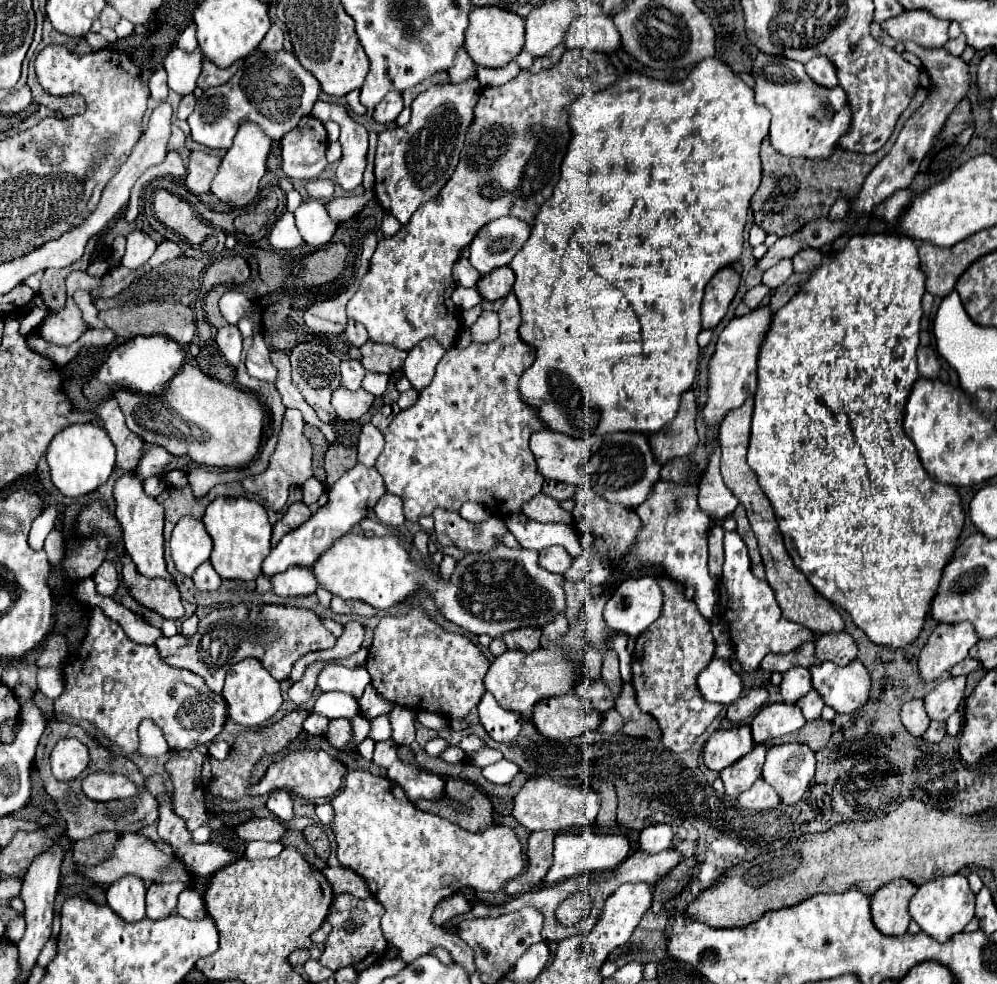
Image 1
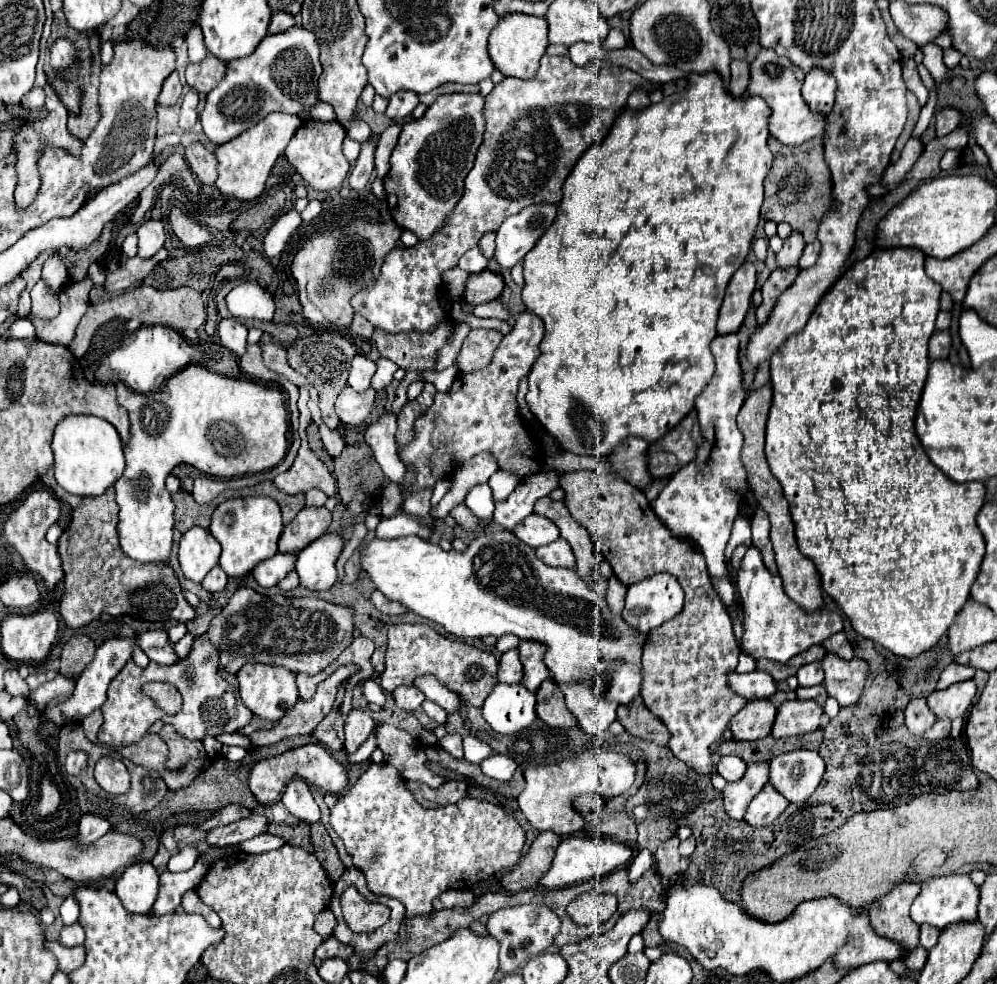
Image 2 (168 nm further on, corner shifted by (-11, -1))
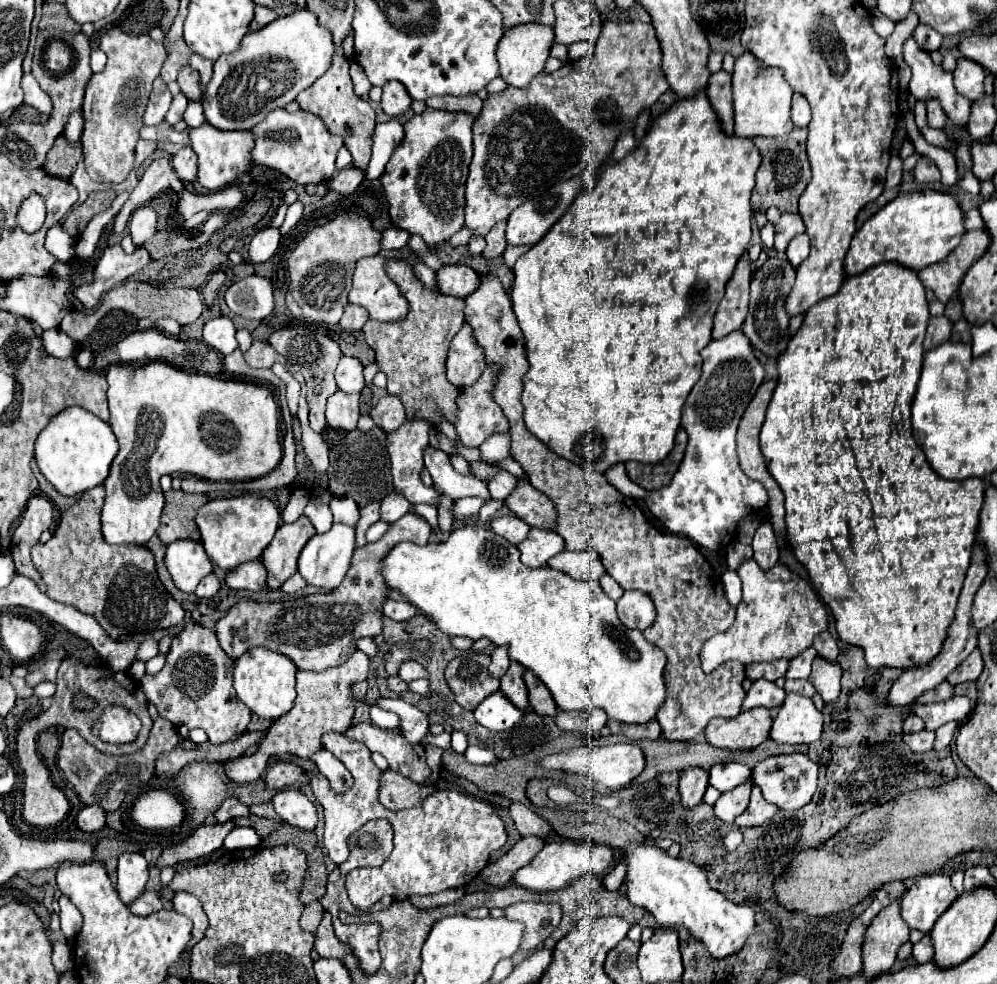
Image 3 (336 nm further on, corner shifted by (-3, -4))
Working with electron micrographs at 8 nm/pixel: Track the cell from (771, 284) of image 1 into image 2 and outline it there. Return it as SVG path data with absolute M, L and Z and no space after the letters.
M792 231L788 239L784 239L784 245L780 249L780 253L776 255L776 261L778 261L778 267L796 267L798 265L798 259L802 255L802 249L804 249L804 237L802 233L798 231Z

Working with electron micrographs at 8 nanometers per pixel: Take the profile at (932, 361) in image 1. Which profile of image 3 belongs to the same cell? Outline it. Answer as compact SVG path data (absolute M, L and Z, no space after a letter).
M946 316L930 318L926 340L924 340L924 350L930 350L930 348L944 344L950 338L950 332L952 332L952 322Z

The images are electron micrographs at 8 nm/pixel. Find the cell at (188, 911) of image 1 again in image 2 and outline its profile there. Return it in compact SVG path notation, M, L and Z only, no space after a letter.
M186 891L186 893L184 893L184 897L182 897L182 907L184 907L186 913L198 913L198 915L202 915L214 929L220 927L220 917L218 917L208 905L204 905L194 891Z

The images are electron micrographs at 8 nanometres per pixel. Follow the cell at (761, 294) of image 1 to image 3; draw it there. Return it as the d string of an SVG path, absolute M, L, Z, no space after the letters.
M768 258L762 268L756 270L752 278L752 292L750 292L750 310L742 324L742 332L748 336L752 346L766 356L776 358L780 352L784 352L790 336L788 336L788 316L784 312L784 300L794 286L796 270L788 260L782 258Z

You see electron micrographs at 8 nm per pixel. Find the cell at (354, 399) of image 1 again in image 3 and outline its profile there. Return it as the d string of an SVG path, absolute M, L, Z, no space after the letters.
M340 390L334 392L326 404L328 424L338 430L354 430L360 418L358 400L360 400L360 394L346 394Z

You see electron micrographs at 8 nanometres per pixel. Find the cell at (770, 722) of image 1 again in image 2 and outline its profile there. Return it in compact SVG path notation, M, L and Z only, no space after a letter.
M784 701L776 713L772 735L782 737L800 737L822 727L822 707L816 701Z

